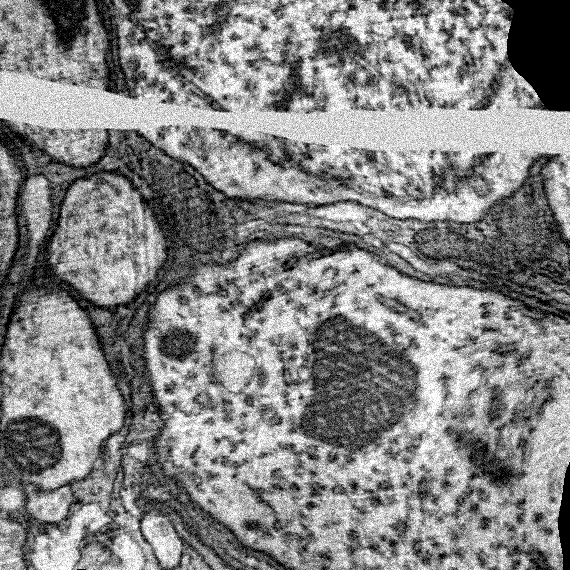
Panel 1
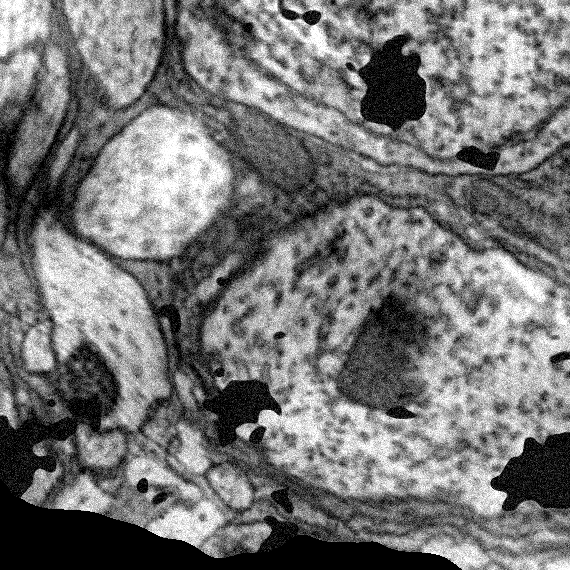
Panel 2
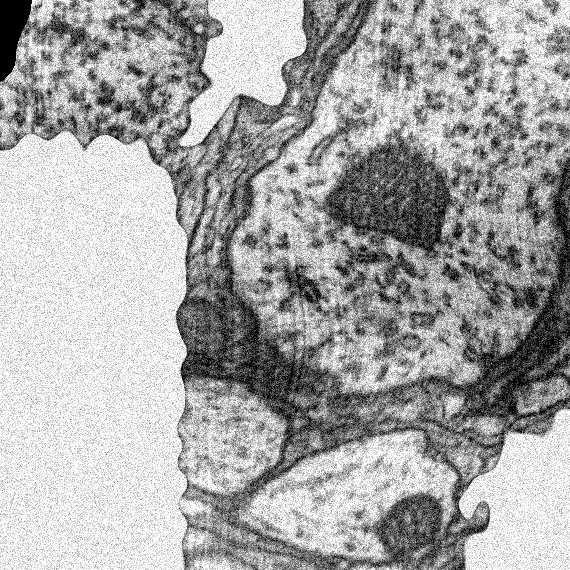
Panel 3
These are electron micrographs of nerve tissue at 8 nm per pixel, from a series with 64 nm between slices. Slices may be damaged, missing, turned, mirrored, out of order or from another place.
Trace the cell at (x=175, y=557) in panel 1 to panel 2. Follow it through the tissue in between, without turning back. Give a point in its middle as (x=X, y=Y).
(x=229, y=481)

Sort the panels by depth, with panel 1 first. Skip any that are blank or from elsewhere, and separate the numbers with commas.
1, 3, 2

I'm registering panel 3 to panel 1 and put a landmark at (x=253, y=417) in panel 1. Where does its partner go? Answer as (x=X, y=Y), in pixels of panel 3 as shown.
(x=428, y=293)

